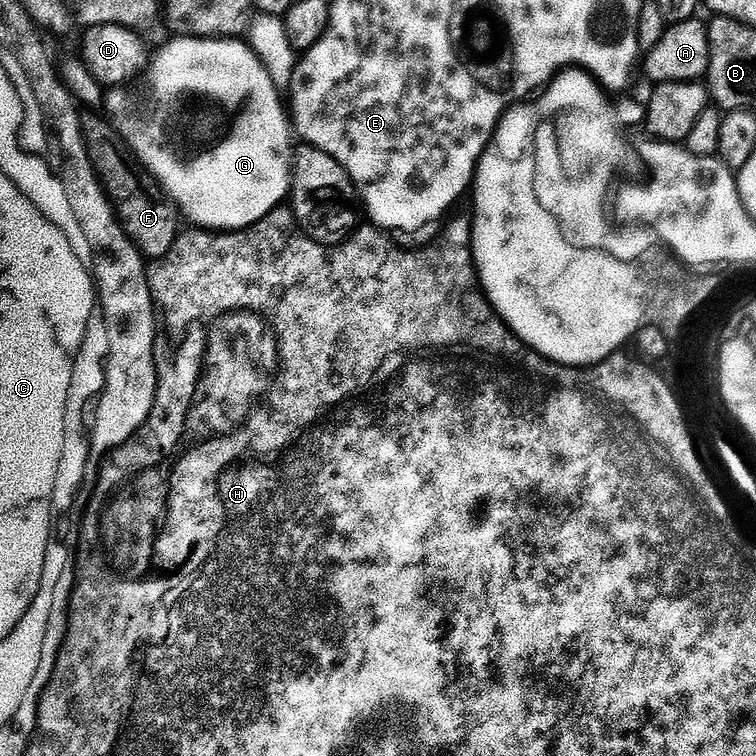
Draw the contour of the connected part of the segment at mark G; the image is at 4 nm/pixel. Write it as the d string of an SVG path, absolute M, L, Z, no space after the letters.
M172 38L160 53L151 57L146 71L139 77L138 82L131 86L121 86L111 89L108 95L107 119L110 121L120 139L130 149L131 155L142 165L145 173L159 187L163 188L168 199L176 205L185 217L188 216L204 230L239 230L257 224L264 217L269 216L274 209L285 203L290 192L290 185L294 179L294 132L290 127L290 116L286 111L286 104L280 101L281 89L270 82L270 74L262 66L262 62L247 43L236 38L229 39L189 39Z

